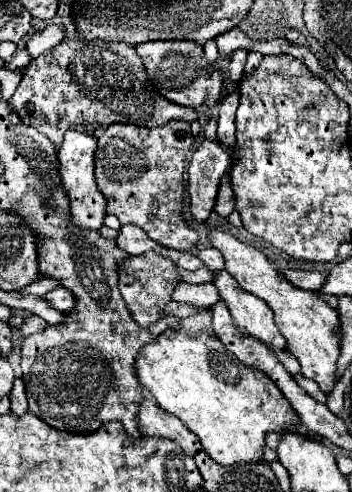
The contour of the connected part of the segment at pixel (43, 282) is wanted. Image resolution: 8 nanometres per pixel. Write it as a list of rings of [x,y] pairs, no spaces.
[[[36,278],[30,286],[26,286],[24,290],[18,290],[20,294],[30,294],[30,296],[42,296],[44,292],[48,292],[50,288],[57,288],[60,283],[57,280],[48,278]]]

